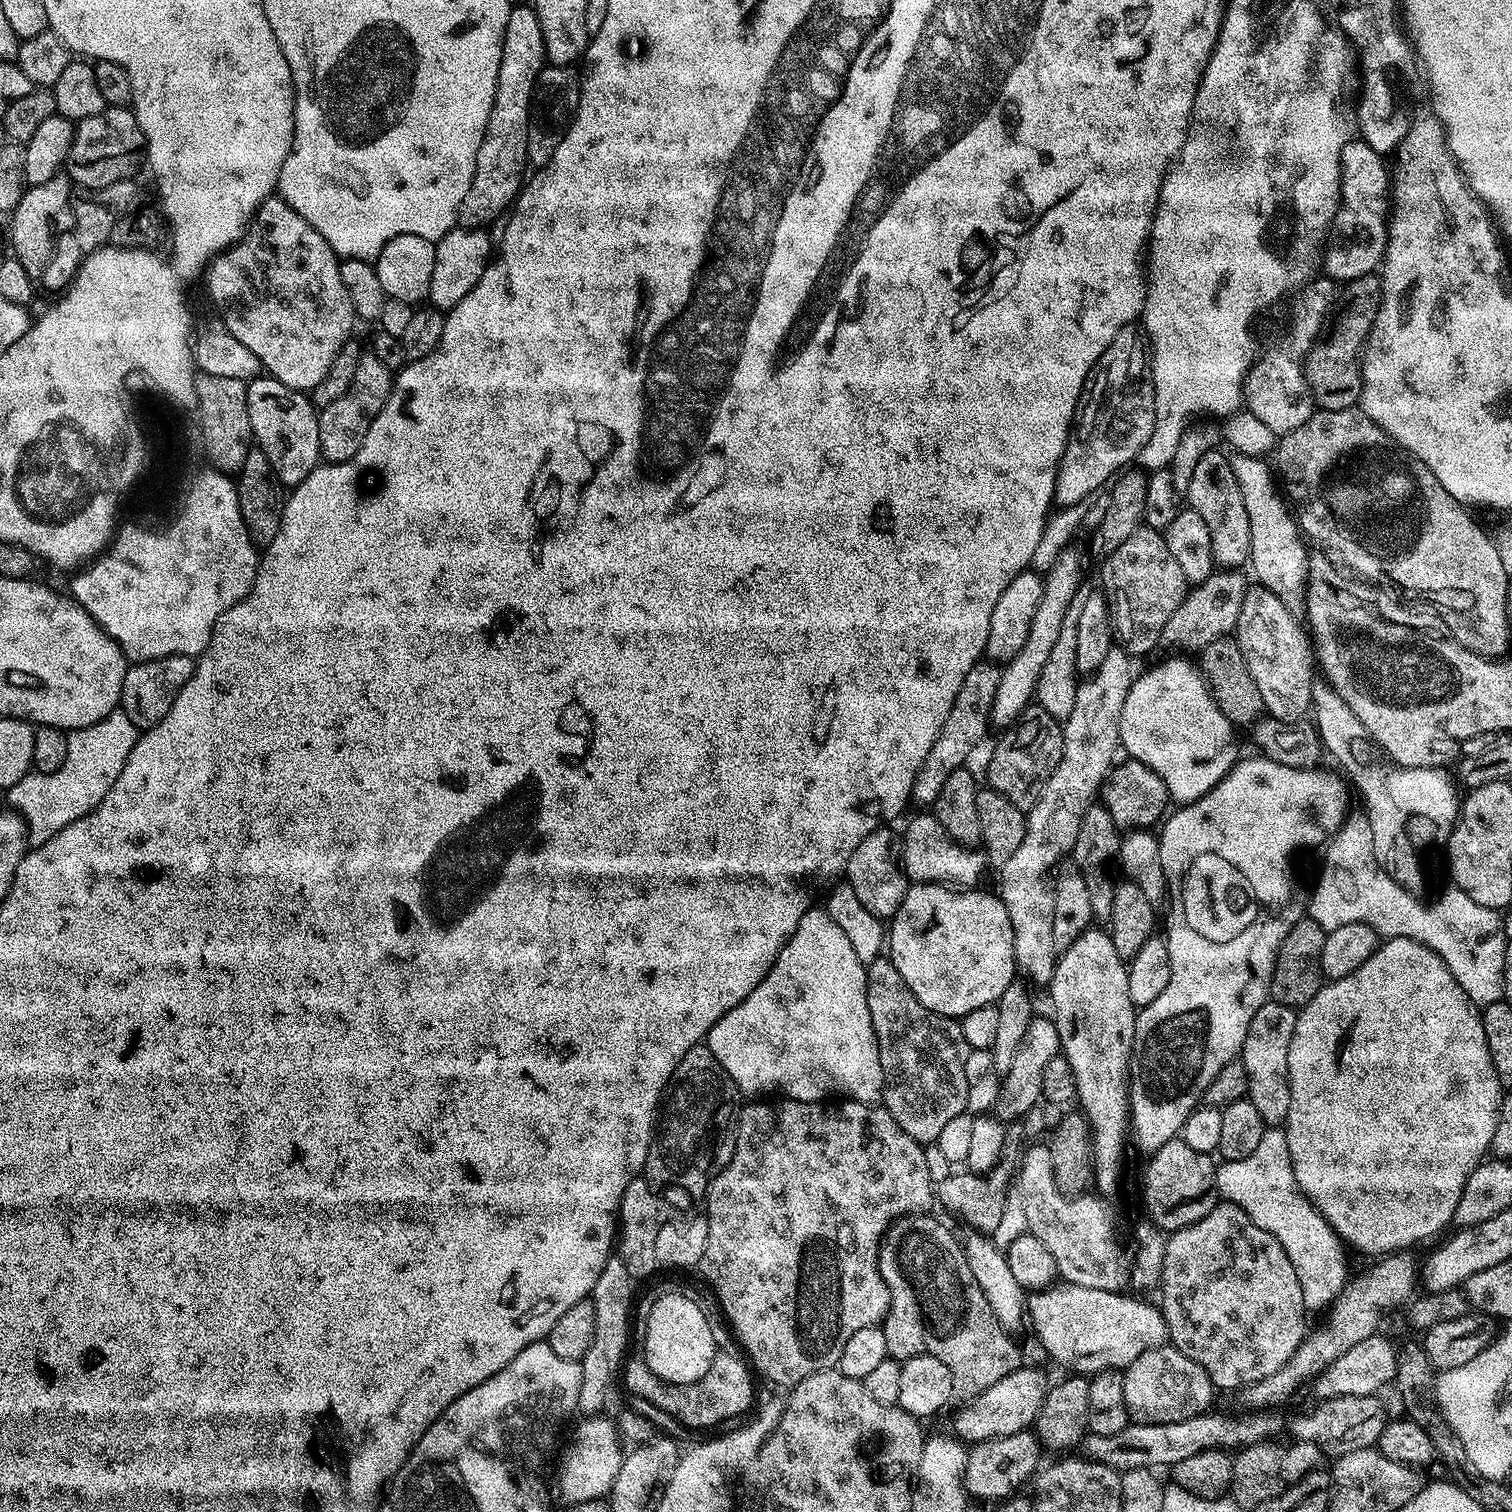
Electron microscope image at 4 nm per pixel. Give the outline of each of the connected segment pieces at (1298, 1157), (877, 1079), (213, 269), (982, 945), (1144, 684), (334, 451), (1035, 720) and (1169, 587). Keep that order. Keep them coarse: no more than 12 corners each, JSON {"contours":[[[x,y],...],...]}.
{"contours":[[[1385,939],[1290,1038],[1294,1178],[1373,1257],[1453,1223],[1502,1085]],[[823,907],[708,1031],[741,1093],[876,1104],[868,970]],[[273,194],[207,267],[223,327],[311,390],[358,320],[330,242]],[[913,883],[886,948],[931,1012],[1017,979],[999,895]],[[1180,656],[1130,686],[1120,742],[1180,806],[1238,763],[1237,729]],[[361,355],[354,382],[319,409],[320,454],[341,464],[362,446],[394,372]],[[1025,708],[988,760],[987,783],[1027,813],[1064,749],[1046,710]],[[1141,526],[1103,561],[1136,632],[1163,633],[1190,591],[1163,531]]]}

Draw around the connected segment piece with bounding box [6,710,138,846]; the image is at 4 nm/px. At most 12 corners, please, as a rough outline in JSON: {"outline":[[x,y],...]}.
{"outline":[[122,710],[68,732],[54,774],[6,796],[29,845],[88,816],[138,730]]}

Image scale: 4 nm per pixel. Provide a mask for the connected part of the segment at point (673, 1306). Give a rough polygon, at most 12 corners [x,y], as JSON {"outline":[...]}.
{"outline":[[690,1297],[653,1302],[642,1355],[658,1378],[698,1382],[717,1354]]}

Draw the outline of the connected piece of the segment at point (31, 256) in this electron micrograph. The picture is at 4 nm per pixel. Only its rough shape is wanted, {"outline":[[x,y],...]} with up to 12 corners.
{"outline":[[72,179],[31,185],[10,213],[11,255],[40,278],[56,228],[71,229]]}

